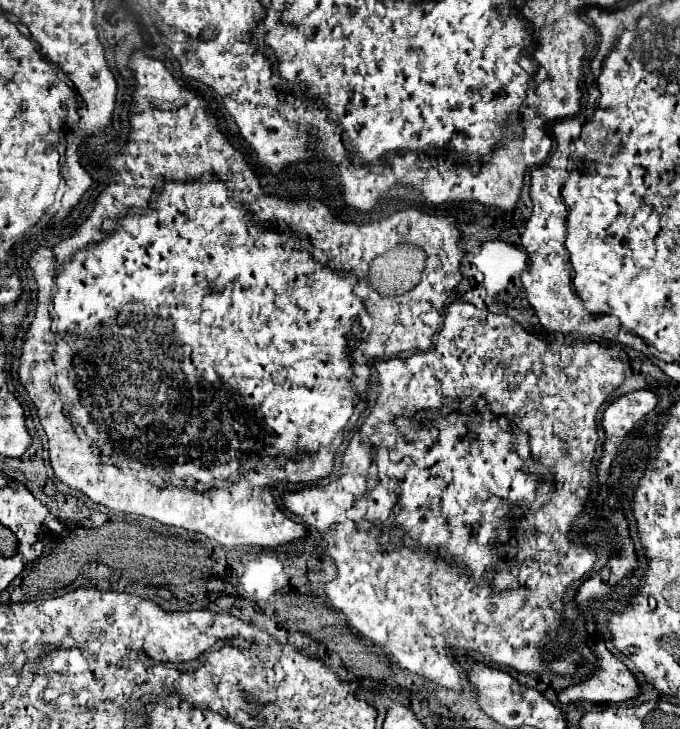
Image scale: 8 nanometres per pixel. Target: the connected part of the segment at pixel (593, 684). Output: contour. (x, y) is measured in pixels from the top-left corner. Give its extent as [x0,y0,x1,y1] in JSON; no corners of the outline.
[559,642,641,704]

